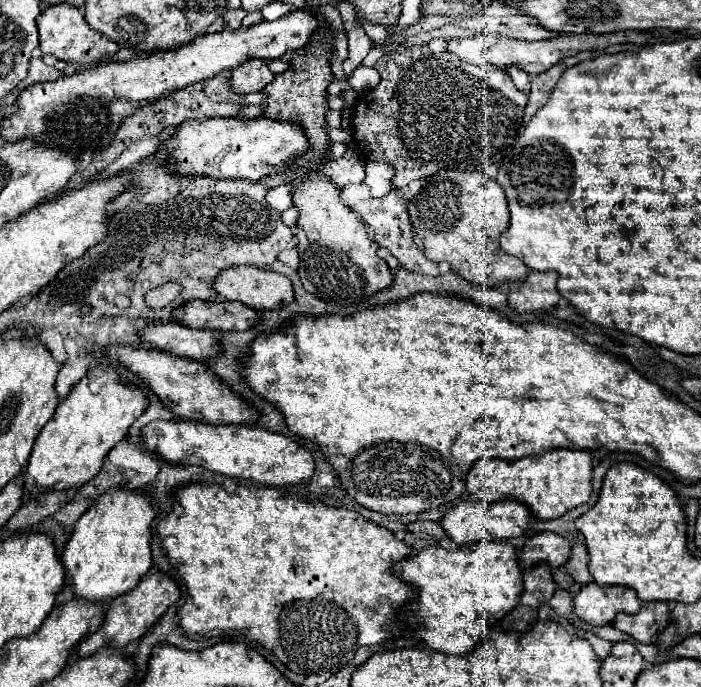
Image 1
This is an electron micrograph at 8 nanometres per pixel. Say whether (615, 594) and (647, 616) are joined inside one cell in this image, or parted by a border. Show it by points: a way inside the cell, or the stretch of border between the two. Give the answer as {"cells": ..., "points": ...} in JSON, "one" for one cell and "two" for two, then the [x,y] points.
{"cells":"two","points":[[613,623],[618,613],[624,612],[627,614],[634,614],[640,611],[640,609],[642,608],[643,601]]}

